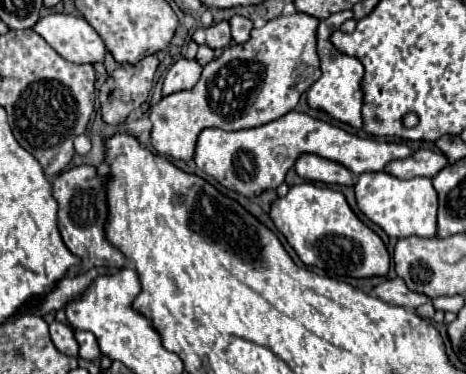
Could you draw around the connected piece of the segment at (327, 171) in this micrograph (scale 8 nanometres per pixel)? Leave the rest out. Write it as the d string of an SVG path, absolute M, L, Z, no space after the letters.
M300 154L294 162L294 170L298 172L298 176L302 176L304 180L310 180L310 182L344 184L344 186L354 184L352 172L346 166L320 158L316 154Z

